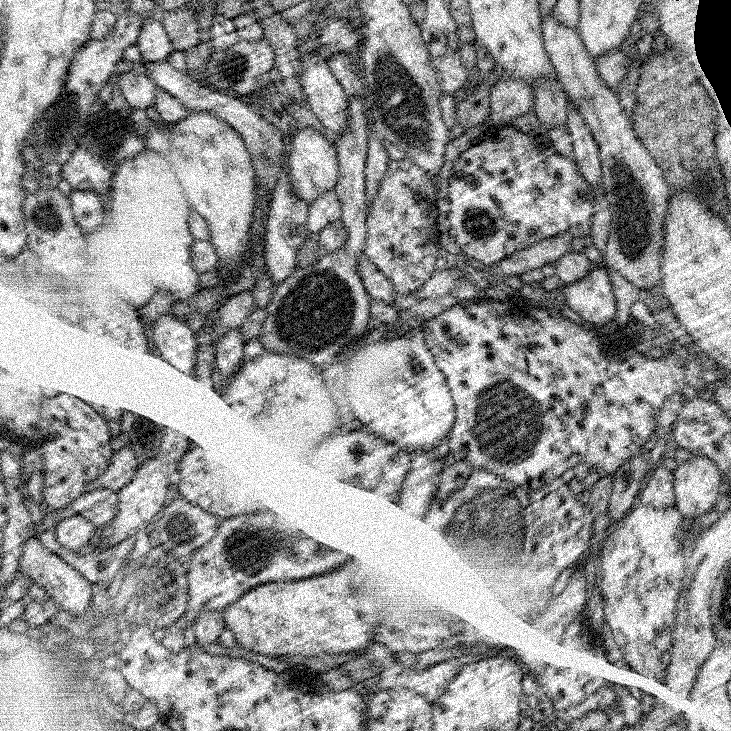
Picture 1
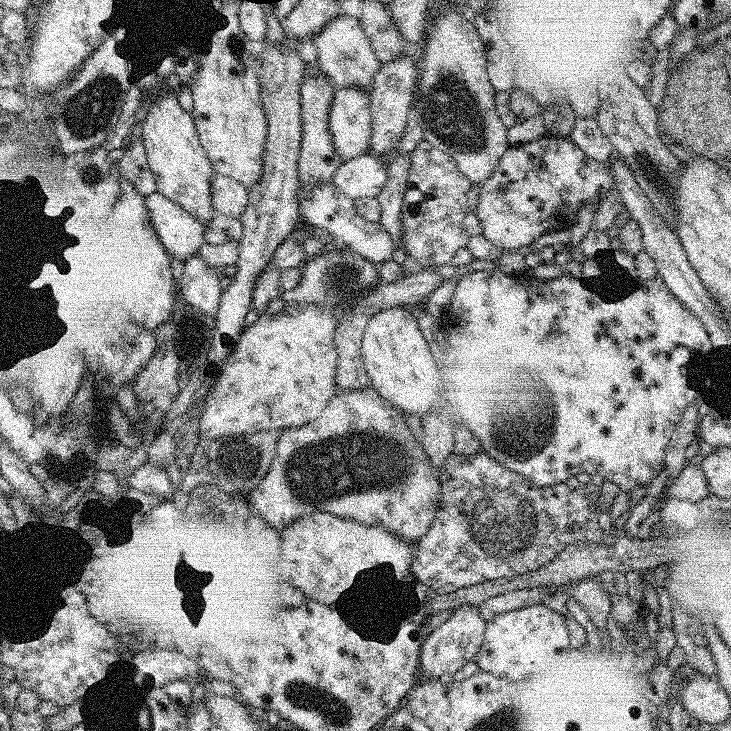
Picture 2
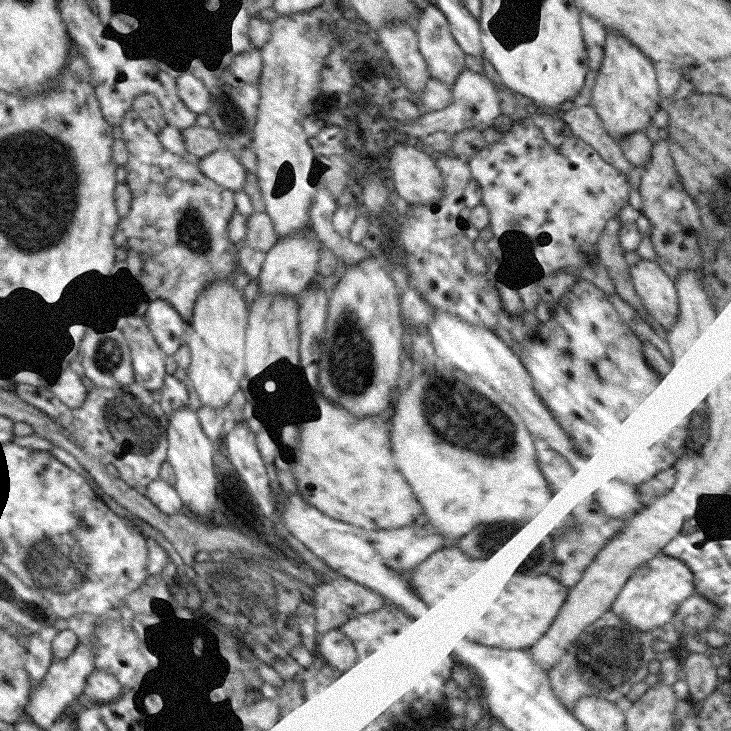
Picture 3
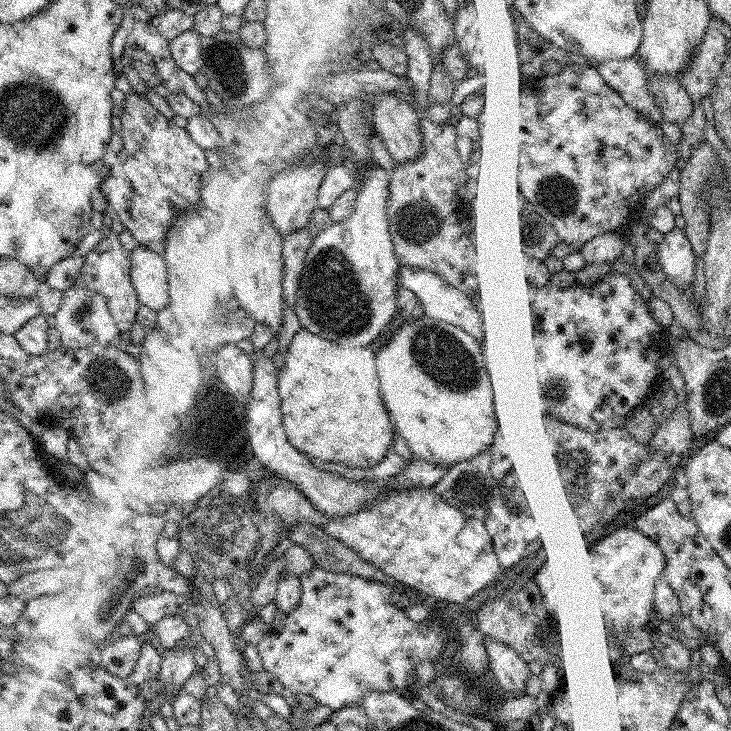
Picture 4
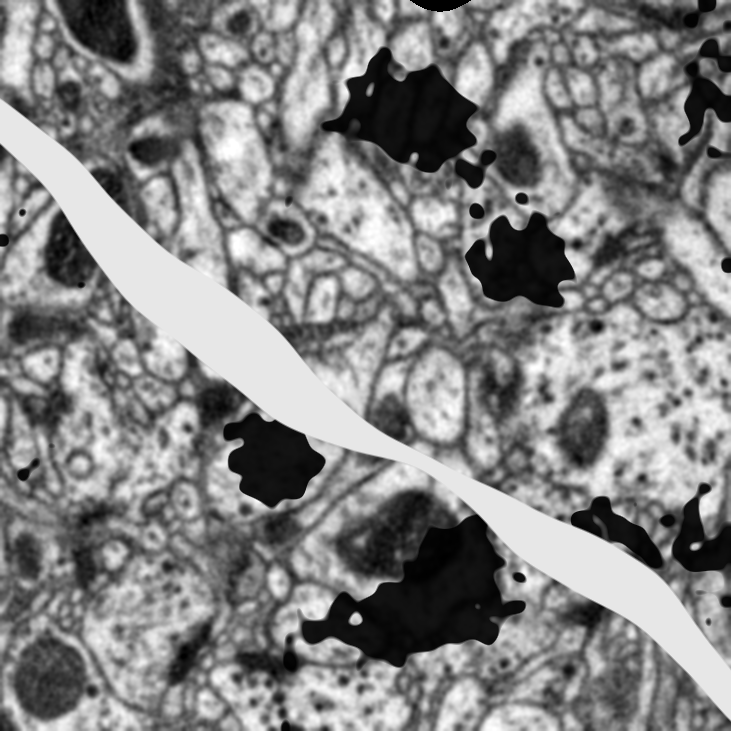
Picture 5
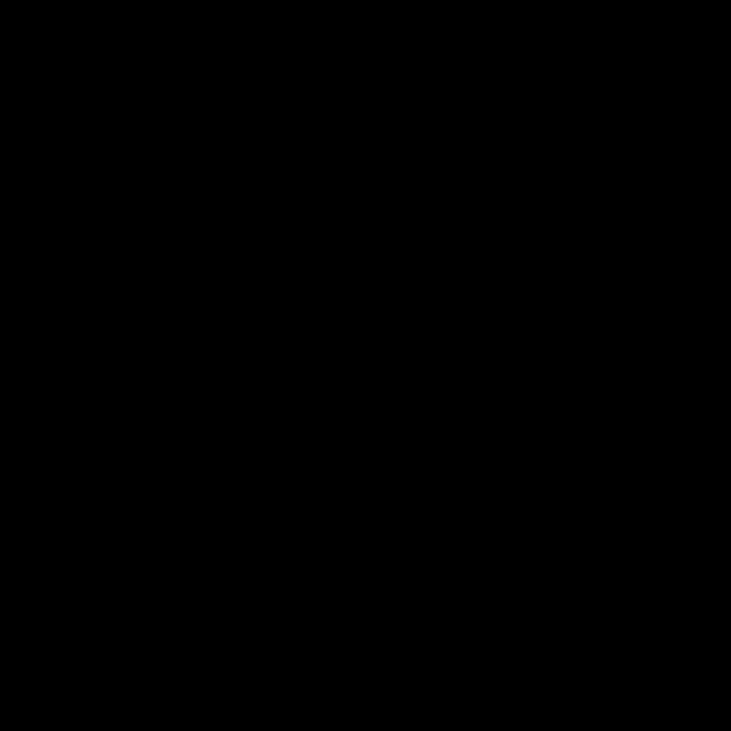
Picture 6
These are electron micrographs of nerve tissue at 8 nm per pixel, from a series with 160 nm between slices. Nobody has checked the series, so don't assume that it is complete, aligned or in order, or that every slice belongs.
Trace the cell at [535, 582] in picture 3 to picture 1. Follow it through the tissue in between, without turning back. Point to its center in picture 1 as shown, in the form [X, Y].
[330, 615]

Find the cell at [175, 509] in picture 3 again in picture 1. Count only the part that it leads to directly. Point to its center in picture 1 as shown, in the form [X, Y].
[74, 533]

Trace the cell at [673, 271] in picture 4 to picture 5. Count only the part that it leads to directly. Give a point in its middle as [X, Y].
[661, 302]

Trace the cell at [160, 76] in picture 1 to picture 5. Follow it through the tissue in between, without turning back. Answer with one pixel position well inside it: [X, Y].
[223, 52]

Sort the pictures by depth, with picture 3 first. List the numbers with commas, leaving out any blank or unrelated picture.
3, 4, 1, 2, 5

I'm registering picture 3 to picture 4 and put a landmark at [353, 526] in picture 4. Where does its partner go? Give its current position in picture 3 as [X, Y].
[385, 573]

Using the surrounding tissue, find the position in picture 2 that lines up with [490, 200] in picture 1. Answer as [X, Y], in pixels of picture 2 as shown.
[523, 194]

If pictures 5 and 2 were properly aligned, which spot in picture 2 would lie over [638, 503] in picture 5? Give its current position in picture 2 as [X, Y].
[582, 476]

